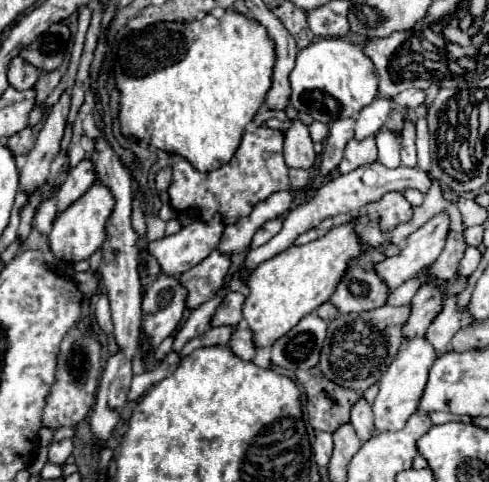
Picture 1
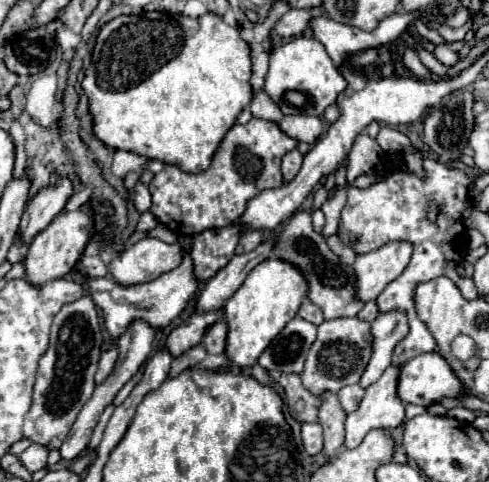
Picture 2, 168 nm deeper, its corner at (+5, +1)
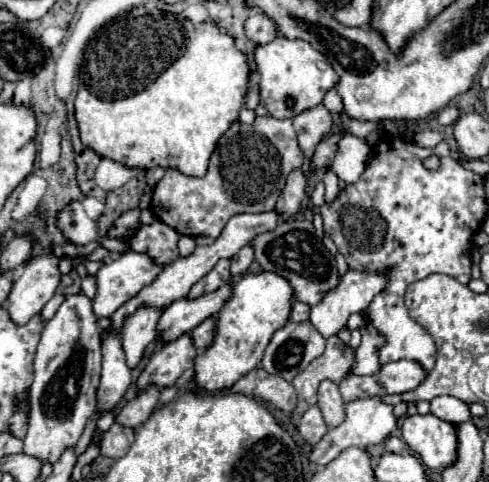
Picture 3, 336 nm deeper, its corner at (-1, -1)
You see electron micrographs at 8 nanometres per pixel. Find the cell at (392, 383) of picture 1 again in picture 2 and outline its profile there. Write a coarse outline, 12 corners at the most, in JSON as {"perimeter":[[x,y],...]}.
{"perimeter":[[398,366],[366,388],[346,418],[346,448],[370,430],[404,422],[404,402],[394,390]]}

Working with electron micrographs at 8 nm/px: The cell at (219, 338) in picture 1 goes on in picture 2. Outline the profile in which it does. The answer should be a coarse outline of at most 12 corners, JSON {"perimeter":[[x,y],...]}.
{"perimeter":[[202,346],[172,360],[168,378],[196,368],[204,360]]}

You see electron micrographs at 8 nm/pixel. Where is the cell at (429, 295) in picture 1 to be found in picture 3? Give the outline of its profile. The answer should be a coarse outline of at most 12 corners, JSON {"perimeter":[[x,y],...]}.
{"perimeter":[[360,326],[362,344],[356,348],[354,374],[376,376],[380,372],[380,344],[384,336]]}

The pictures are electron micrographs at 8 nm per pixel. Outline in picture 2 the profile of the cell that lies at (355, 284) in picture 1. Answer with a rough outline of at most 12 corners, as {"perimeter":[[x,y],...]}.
{"perimeter":[[310,210],[280,230],[272,256],[308,282],[326,320],[356,316],[352,266],[314,232]]}

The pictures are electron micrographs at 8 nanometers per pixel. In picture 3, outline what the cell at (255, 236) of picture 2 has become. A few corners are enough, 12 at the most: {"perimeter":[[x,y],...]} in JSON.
{"perimeter":[[252,246],[240,248],[232,258],[232,276],[244,274],[252,264]]}

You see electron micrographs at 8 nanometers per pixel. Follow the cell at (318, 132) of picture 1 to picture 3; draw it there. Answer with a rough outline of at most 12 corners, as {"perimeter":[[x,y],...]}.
{"perimeter":[[324,104],[294,120],[300,150],[312,156],[330,132],[332,118]]}

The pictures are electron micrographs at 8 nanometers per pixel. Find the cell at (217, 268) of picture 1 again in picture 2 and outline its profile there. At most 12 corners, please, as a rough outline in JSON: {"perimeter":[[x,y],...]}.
{"perimeter":[[184,252],[176,270],[128,288],[86,278],[110,338],[134,320],[168,326],[200,286]]}

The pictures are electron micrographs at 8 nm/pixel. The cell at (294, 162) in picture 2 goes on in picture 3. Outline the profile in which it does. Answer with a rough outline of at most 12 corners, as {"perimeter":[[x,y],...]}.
{"perimeter":[[300,168],[288,174],[276,202],[282,220],[292,220],[306,198],[306,176]]}

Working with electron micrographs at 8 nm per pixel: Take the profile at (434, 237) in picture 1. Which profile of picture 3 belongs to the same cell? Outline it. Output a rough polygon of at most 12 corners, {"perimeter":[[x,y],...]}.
{"perimeter":[[348,270],[312,306],[310,322],[328,338],[384,290],[384,276]]}

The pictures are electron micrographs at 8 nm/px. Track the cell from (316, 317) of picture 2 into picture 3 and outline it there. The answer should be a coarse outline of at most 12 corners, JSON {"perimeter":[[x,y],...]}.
{"perimeter":[[304,302],[292,306],[290,320],[306,322],[310,316],[310,306]]}

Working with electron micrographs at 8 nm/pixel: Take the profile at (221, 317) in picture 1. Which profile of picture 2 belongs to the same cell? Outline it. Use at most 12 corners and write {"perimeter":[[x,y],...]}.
{"perimeter":[[192,314],[166,336],[172,358],[202,342],[206,326],[222,314]]}

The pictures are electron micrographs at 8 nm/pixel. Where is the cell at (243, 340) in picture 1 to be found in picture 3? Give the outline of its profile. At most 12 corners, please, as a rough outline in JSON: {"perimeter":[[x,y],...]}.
{"perimeter":[[216,316],[192,330],[194,346],[206,350],[216,334]]}

